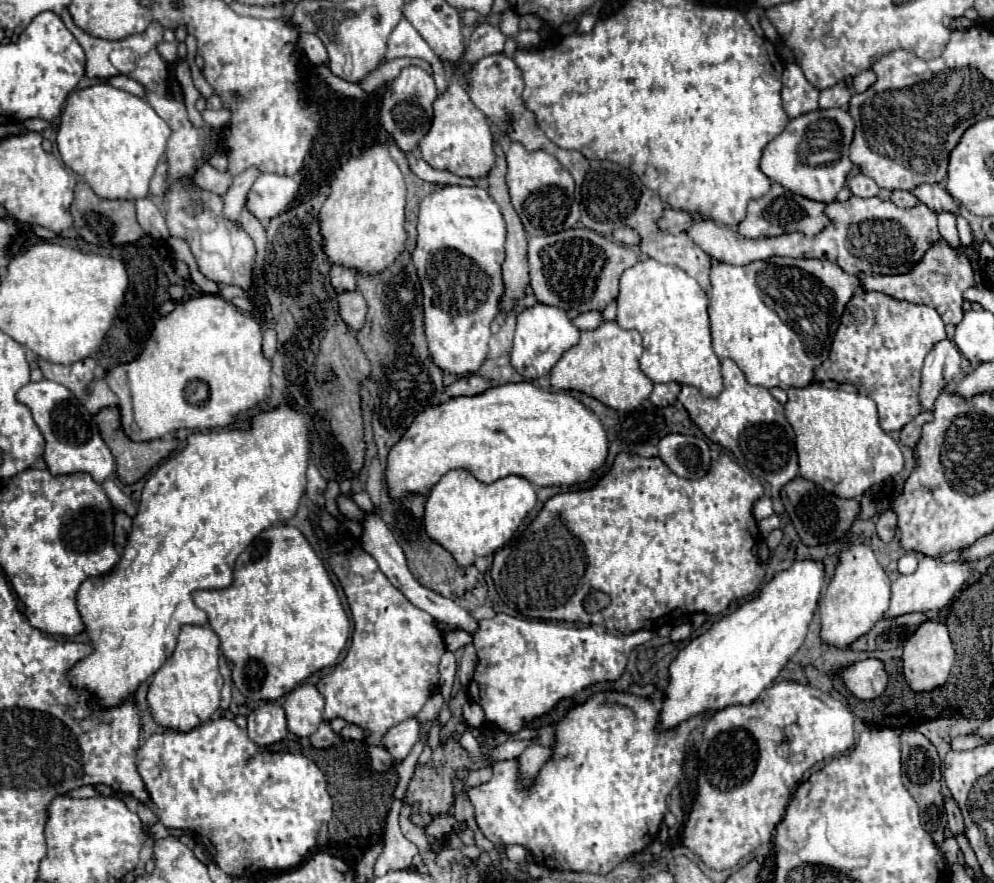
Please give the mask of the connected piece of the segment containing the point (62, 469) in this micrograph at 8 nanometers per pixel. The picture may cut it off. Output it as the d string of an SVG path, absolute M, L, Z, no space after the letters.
M56 381L28 383L18 391L18 401L28 405L36 425L40 427L46 447L44 461L52 475L70 475L70 473L90 473L98 483L104 483L114 471L114 457L104 443L94 417L86 411L82 401L64 385Z

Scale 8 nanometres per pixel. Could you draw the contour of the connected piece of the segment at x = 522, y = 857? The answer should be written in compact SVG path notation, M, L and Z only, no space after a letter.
M508 845L508 847L506 847L506 857L508 857L512 863L522 863L522 861L526 861L526 855L528 855L528 851L526 851L524 847L520 847L520 845Z

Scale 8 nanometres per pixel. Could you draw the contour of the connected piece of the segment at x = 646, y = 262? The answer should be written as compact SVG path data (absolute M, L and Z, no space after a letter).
M650 257L642 259L642 261L638 261L634 267L626 269L626 271L622 273L622 277L620 277L620 295L618 295L618 317L616 317L616 323L618 323L622 329L628 329L628 331L630 331L630 329L636 329L636 331L642 335L646 353L642 353L642 357L640 357L640 369L642 369L644 375L650 377L654 383L670 383L670 381L674 381L674 383L680 383L680 385L692 385L692 387L696 387L696 389L698 389L702 395L706 395L706 397L716 397L716 395L722 393L722 387L724 387L724 385L720 385L720 377L722 377L722 373L720 373L720 359L718 359L718 357L714 355L714 351L712 351L710 321L708 321L708 295L706 295L706 291L698 285L698 281L692 279L690 275L686 275L682 269L678 269L678 267L674 267L674 265L662 265L662 263L658 263L656 259L650 259Z

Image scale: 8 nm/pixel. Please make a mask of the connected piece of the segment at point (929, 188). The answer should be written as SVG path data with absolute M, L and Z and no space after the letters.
M920 185L912 193L920 199L920 203L928 205L934 211L934 185Z

